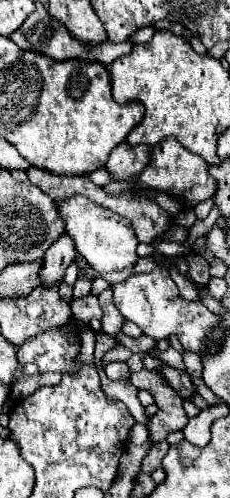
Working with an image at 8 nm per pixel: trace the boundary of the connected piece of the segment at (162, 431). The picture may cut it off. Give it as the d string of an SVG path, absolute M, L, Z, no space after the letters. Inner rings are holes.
M145 388L155 396L155 404L159 412L149 422L149 436L153 442L163 442L169 432L183 430L187 424L187 416L183 412L183 400L173 392L173 388ZM175 396L175 398L173 398Z

